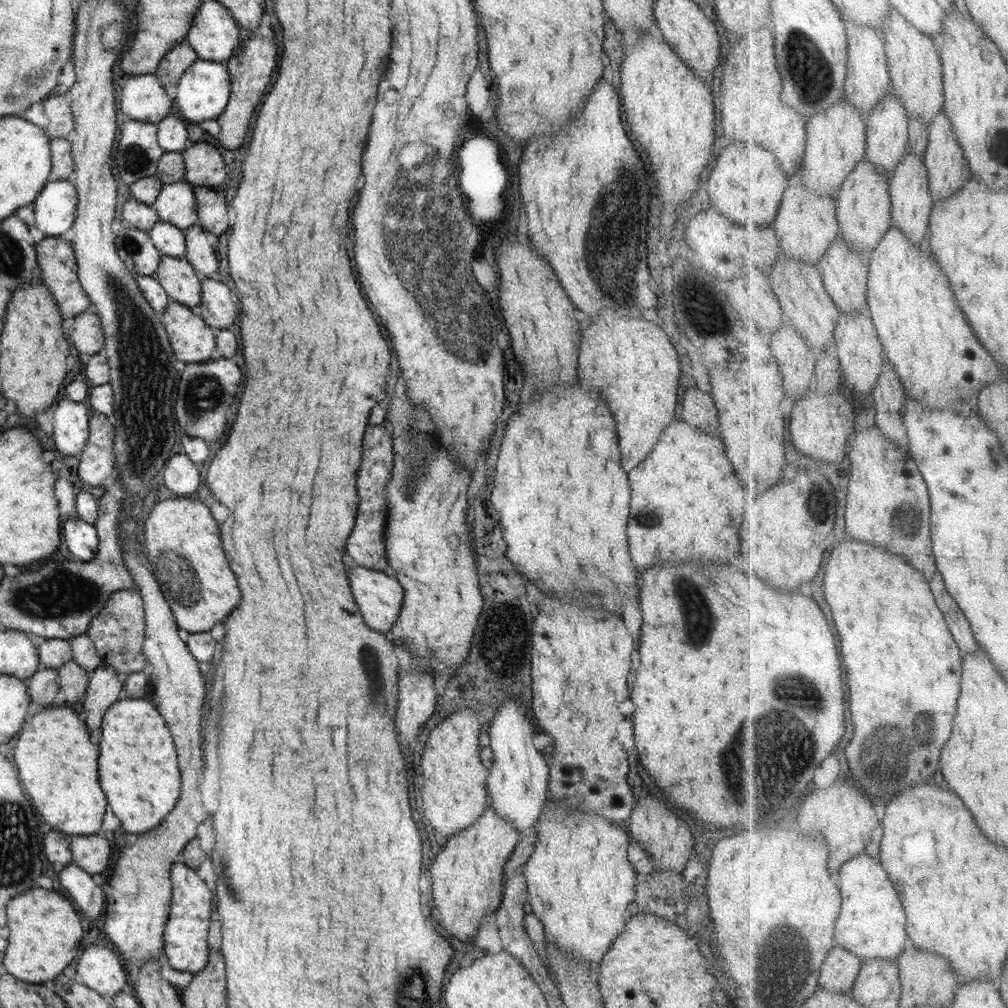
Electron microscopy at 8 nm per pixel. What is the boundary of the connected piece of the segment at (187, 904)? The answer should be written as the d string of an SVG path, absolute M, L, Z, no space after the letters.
M192 838L182 850L180 860L170 868L170 879L173 890L170 912L163 933L164 954L174 970L191 972L201 971L208 962L209 948L207 942L208 927L212 920L212 900L214 892L199 878L197 869L206 861L207 856L200 849L200 839Z

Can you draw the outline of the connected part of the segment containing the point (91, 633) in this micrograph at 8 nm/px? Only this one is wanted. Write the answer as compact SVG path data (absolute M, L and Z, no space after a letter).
M136 590L114 591L102 610L92 619L92 622L89 622L86 634L95 644L104 664L112 666L123 678L144 670L147 663L143 653L143 642L146 637L145 604Z

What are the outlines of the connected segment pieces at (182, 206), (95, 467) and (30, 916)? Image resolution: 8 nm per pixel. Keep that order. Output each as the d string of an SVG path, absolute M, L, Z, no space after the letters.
M185 180L163 183L160 194L152 205L160 221L173 224L182 230L199 224L193 187Z
M104 414L90 418L88 442L78 457L78 476L82 482L98 487L114 474L114 437L113 418Z
M32 888L30 892L12 898L6 914L10 928L8 950L3 960L6 972L22 982L50 985L78 956L84 930L80 926L80 916L76 918L74 906L55 890Z

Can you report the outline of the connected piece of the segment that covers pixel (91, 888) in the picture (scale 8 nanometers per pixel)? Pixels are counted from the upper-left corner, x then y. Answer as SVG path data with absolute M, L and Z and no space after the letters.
M72 863L60 872L60 883L70 894L72 902L92 920L100 918L106 904L106 896L102 887L94 882L91 874Z

